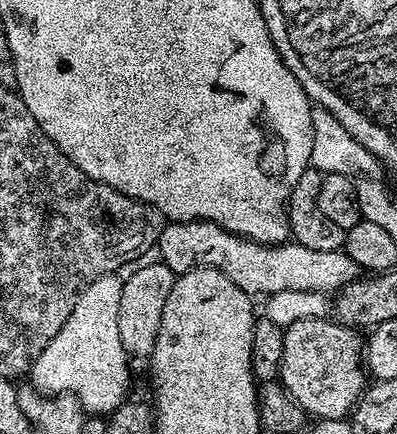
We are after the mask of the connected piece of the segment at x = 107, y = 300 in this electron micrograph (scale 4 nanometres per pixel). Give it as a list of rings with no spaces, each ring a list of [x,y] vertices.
[[[111,274],[93,280],[80,294],[80,298],[76,298],[76,306],[72,306],[68,322],[60,326],[60,334],[56,334],[56,338],[52,338],[48,346],[44,346],[44,350],[33,357],[28,369],[29,383],[33,384],[37,392],[44,392],[47,396],[74,396],[82,403],[83,412],[101,417],[114,412],[124,403],[126,391],[130,388],[131,361],[120,342],[121,293],[122,281],[117,275]]]

